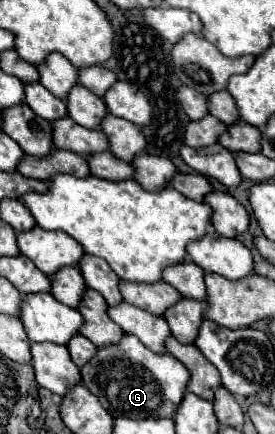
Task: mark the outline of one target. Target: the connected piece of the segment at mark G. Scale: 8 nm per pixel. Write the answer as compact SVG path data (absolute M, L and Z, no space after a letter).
M125 334L117 346L101 348L95 358L81 368L83 386L93 392L113 418L173 418L187 394L189 370L171 354L155 354L135 336Z

